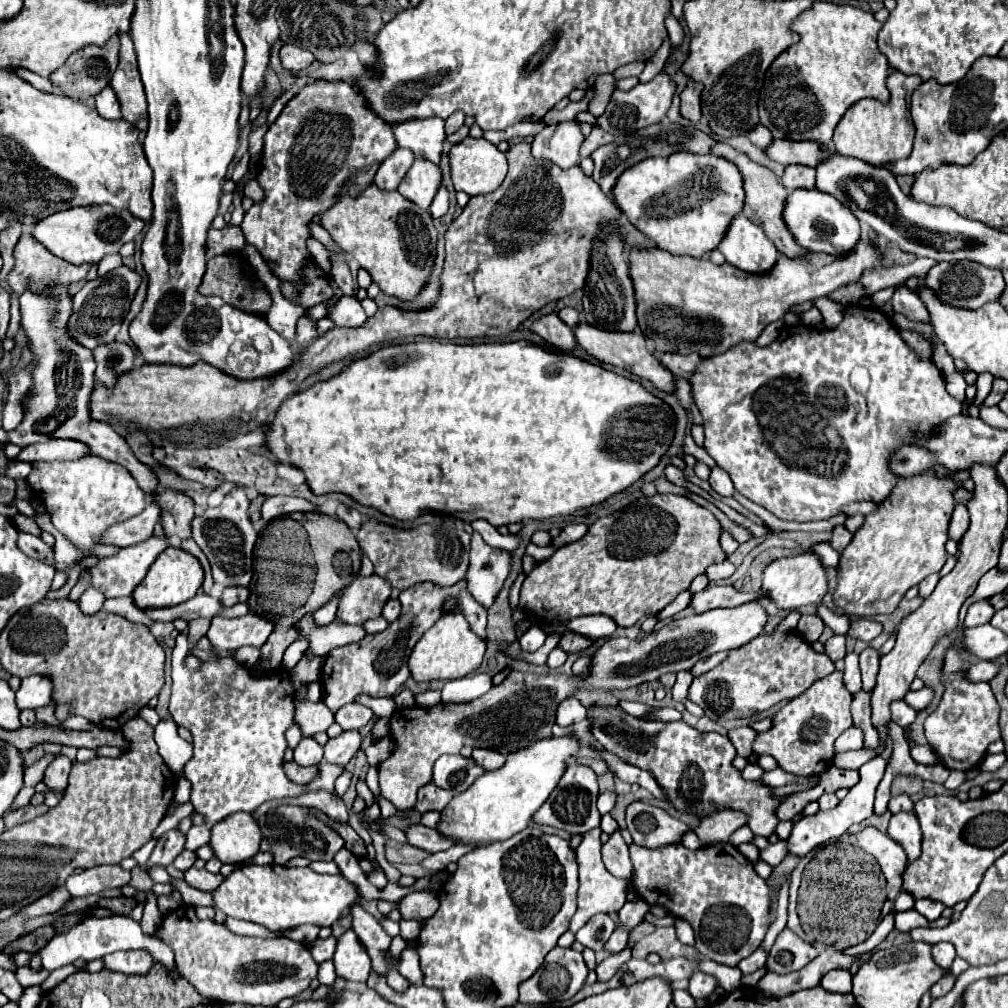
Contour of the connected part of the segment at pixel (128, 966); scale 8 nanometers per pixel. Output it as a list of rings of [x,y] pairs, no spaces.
[[[143,950],[113,952],[113,954],[107,954],[103,960],[105,960],[107,970],[123,972],[123,974],[145,974],[155,964],[153,958],[145,954]]]

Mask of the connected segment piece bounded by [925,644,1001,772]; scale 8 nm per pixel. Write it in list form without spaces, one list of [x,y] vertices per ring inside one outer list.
[[[953,644],[943,658],[941,678],[947,684],[943,698],[935,712],[931,712],[925,720],[925,738],[935,748],[937,756],[945,766],[951,770],[971,770],[979,766],[981,758],[987,754],[987,746],[1001,738],[997,718],[999,718],[999,706],[997,700],[985,682],[971,682],[967,680],[967,670],[971,668],[971,660],[967,654],[959,652],[959,644]]]

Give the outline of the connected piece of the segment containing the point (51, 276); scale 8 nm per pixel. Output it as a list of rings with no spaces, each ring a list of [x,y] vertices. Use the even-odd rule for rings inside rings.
[[[21,234],[19,242],[15,244],[15,250],[13,250],[13,256],[15,256],[15,268],[13,272],[7,276],[7,284],[13,288],[13,294],[15,296],[21,296],[25,290],[33,290],[37,294],[45,292],[47,288],[53,288],[53,286],[59,286],[59,284],[73,284],[73,282],[79,282],[87,276],[89,272],[89,266],[73,266],[57,256],[53,256],[43,244],[39,244],[31,234]]]

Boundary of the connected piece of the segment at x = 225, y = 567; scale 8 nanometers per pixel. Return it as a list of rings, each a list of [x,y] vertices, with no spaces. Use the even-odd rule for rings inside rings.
[[[233,488],[225,498],[223,504],[217,508],[207,508],[203,514],[199,512],[193,522],[191,522],[191,536],[197,542],[197,546],[203,550],[203,554],[209,560],[211,572],[213,572],[213,582],[221,586],[249,586],[251,576],[253,576],[253,548],[257,540],[257,532],[249,520],[249,500],[245,496],[243,488]]]

